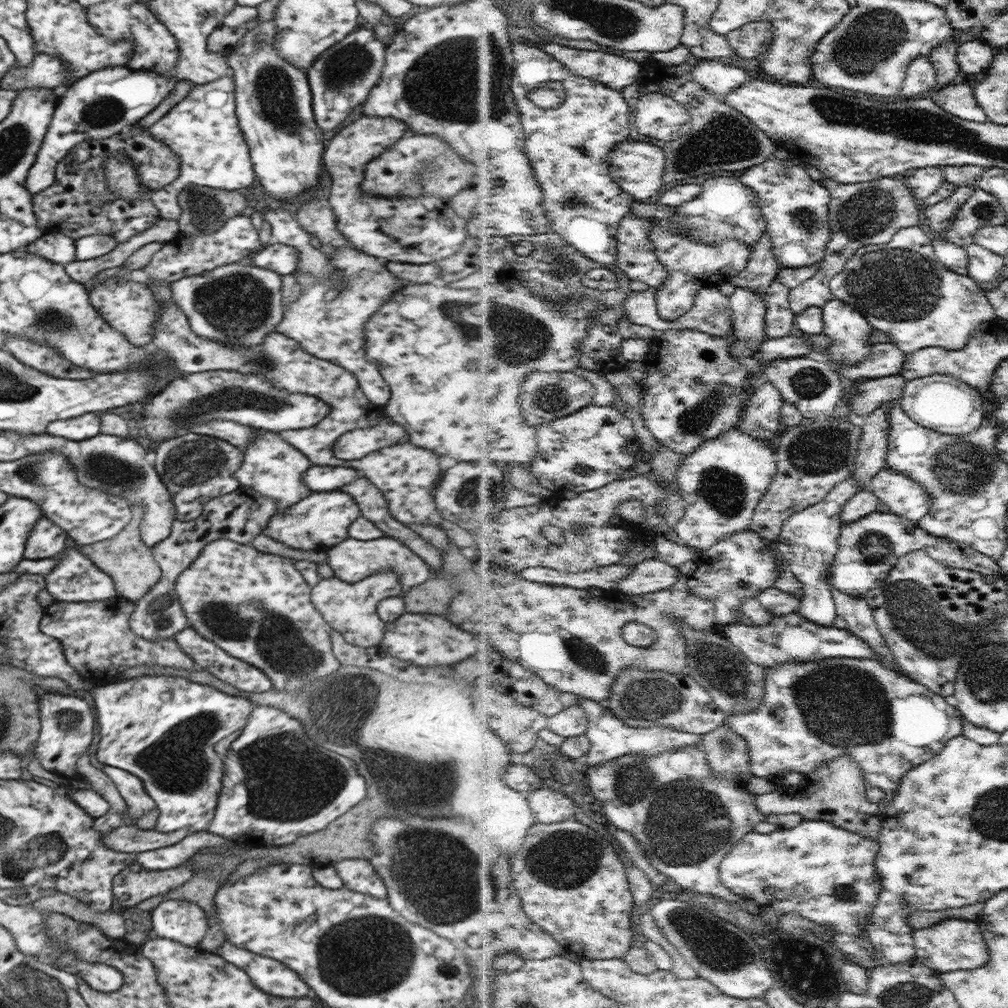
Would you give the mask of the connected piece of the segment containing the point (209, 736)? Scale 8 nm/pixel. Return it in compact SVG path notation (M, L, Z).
M146 675L130 680L122 680L118 682L110 682L96 686L91 692L94 699L94 706L96 707L96 714L98 714L98 734L100 734L100 742L98 742L98 751L96 758L103 765L110 765L122 770L130 771L138 778L142 779L144 790L150 795L150 798L156 803L155 808L160 810L158 821L156 821L155 829L163 833L173 833L175 830L190 829L191 832L206 831L210 821L214 816L214 808L218 804L218 795L220 794L223 784L222 777L226 774L226 761L218 756L215 751L215 744L220 742L222 738L241 731L248 723L251 711L255 709L255 702L250 702L247 698L239 697L238 695L229 695L225 692L213 689L208 685L201 685L199 683L190 682L187 679L180 677L173 677L170 675Z

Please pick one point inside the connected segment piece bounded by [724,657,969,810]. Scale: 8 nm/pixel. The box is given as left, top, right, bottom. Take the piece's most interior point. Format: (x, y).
(815, 712)

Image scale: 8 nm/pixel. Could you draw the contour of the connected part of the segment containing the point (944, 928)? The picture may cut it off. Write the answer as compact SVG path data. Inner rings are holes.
M948 918L929 927L915 930L917 959L938 973L970 970L985 965L989 957L984 935L976 920Z

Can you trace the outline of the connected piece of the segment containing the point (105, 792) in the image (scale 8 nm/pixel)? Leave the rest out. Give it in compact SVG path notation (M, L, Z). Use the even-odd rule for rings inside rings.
M89 750L85 752L77 762L79 770L82 776L88 779L90 788L97 792L112 808L112 811L119 813L119 815L125 816L122 812L129 810L126 801L120 796L116 785L111 781L111 778L102 770L94 768L90 763Z

